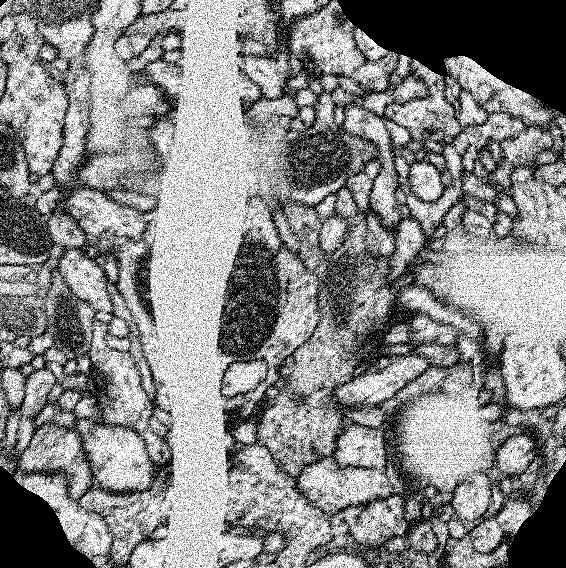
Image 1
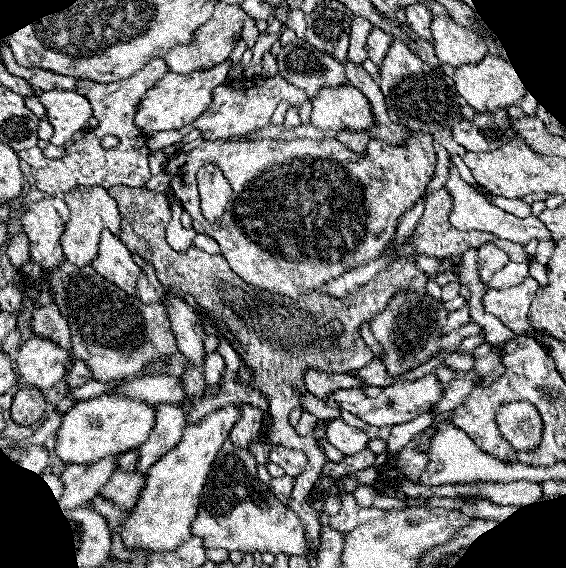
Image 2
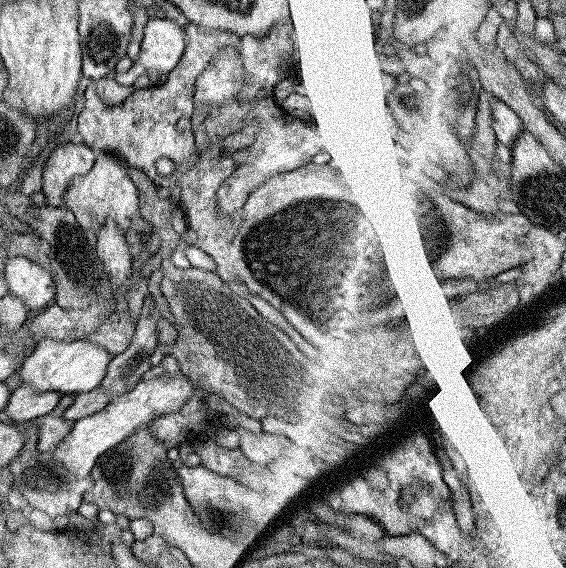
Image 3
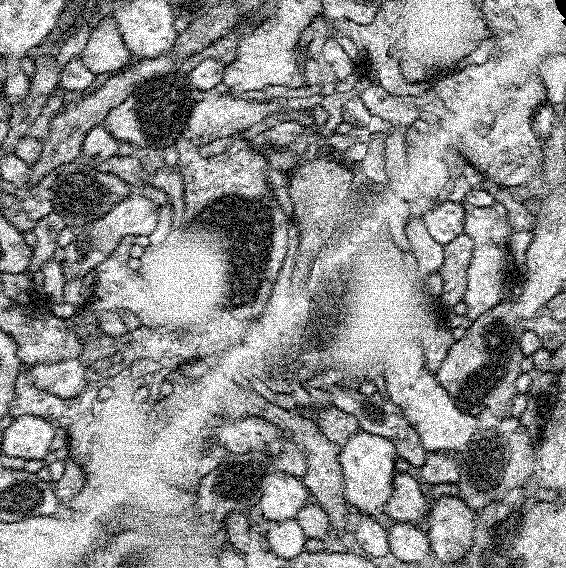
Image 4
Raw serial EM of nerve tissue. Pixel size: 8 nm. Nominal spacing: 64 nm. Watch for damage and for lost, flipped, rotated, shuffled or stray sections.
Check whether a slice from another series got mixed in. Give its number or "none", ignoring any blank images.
none

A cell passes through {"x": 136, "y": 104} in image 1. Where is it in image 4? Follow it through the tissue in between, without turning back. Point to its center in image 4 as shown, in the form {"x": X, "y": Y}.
{"x": 357, "y": 113}

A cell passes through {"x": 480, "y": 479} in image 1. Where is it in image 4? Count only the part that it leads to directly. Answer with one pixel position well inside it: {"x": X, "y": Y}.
{"x": 281, "y": 493}

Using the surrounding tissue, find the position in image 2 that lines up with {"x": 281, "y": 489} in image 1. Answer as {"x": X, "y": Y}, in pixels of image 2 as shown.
{"x": 102, "y": 173}

